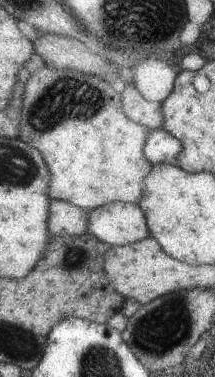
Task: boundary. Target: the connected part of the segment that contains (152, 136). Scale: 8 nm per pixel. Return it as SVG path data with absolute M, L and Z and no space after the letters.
M149 129L143 151L152 165L156 163L176 164L177 156L183 151L182 142L174 138L167 129Z

